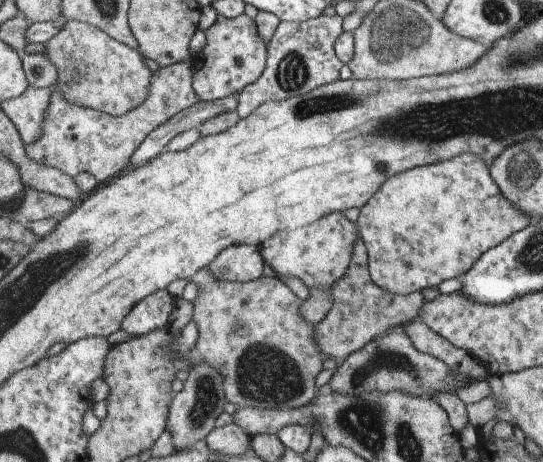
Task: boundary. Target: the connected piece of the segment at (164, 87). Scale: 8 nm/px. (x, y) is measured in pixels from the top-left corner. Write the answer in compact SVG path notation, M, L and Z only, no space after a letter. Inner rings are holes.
M183 60L151 73L151 81L144 102L123 115L109 115L91 108L69 103L60 93L52 91L44 112L41 135L23 149L30 160L39 165L58 169L74 177L78 173L91 174L98 186L121 174L128 166L133 150L157 126L163 125L182 109L197 100L191 87L192 60Z

